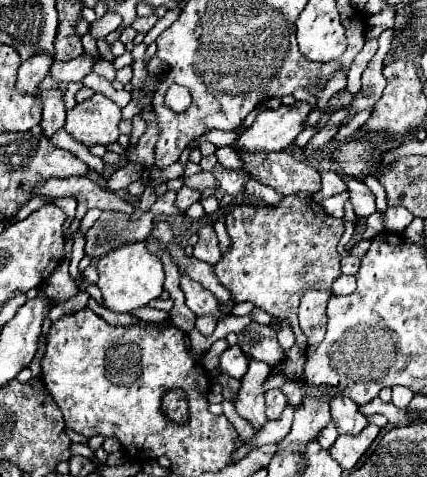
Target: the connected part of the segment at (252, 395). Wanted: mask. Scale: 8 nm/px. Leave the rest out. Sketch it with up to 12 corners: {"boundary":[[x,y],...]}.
{"boundary":[[250,361],[242,379],[236,411],[256,431],[264,415],[262,383],[270,367]]}

